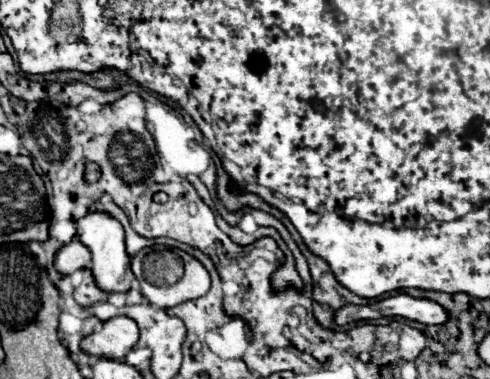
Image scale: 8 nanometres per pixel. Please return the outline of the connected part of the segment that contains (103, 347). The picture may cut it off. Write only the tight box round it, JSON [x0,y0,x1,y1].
[80,316,138,358]

